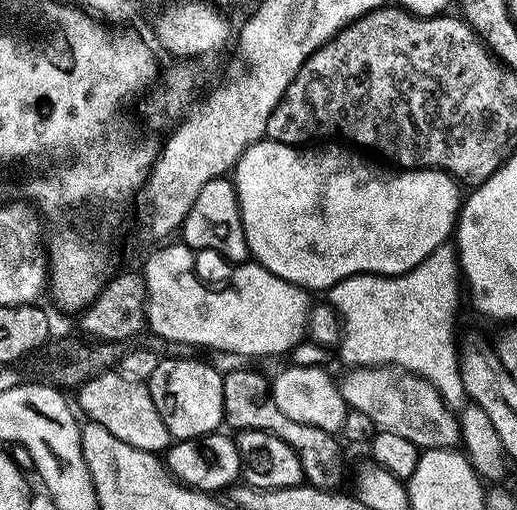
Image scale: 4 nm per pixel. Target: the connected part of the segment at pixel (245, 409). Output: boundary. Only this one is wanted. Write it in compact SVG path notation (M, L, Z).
M250 369L224 375L224 421L229 428L232 426L231 430L236 433L261 431L286 441L290 449L299 453L304 466L305 480L311 486L323 491L345 490L344 451L340 448L341 440L333 432L314 429L314 425L290 421L290 417L286 417L282 409L278 409L278 401L274 401L272 396L272 383L266 376Z

